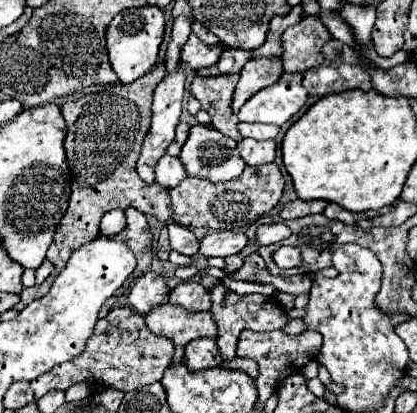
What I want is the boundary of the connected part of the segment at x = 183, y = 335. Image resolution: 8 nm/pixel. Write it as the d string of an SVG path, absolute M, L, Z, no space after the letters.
M161 304L145 316L147 328L157 336L167 336L175 346L185 346L195 338L215 338L217 326L211 312L187 312L171 304Z

